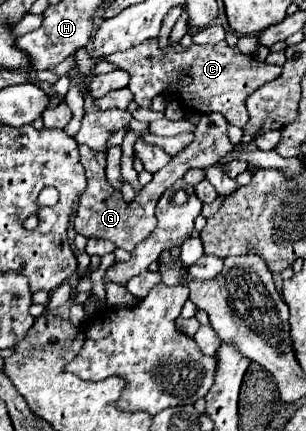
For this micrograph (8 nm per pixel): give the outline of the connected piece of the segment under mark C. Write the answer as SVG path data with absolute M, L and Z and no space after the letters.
M149 39L141 45L135 45L133 49L127 49L123 53L113 53L107 57L107 61L115 63L119 69L127 71L131 75L129 89L135 95L135 103L151 103L151 99L159 93L165 93L177 81L181 75L177 73L179 67L191 67L187 71L191 83L183 85L179 103L187 111L205 115L205 113L221 113L229 125L235 125L239 129L245 127L247 123L247 107L245 101L247 97L257 91L257 87L263 87L265 83L277 79L281 75L281 67L269 65L269 63L259 63L253 57L243 55L237 47L229 47L225 41L217 45L191 45L189 49L183 49L179 43L169 45L167 51L163 53L157 45L157 39Z

